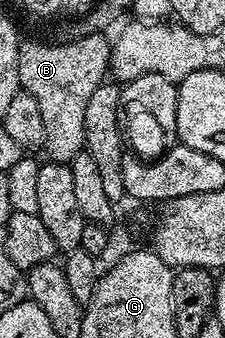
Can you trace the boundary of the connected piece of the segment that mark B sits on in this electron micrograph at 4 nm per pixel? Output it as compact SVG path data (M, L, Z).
M87 34L73 42L50 42L41 40L41 42L21 41L20 51L18 52L18 80L20 81L20 89L30 92L30 96L34 96L34 100L38 100L38 109L42 112L42 121L46 128L46 140L44 141L43 153L47 155L51 161L71 163L74 156L78 156L84 149L84 133L86 132L86 100L90 100L90 95L94 93L94 88L98 88L103 84L110 74L110 63L112 60L112 48L104 34Z

